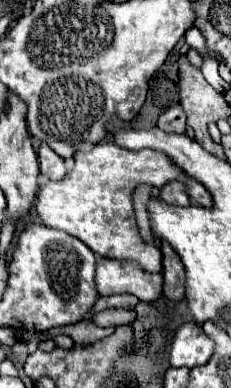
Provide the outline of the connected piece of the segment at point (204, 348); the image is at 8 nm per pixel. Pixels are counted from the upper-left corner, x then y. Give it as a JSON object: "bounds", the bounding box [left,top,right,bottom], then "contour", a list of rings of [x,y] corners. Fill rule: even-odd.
{"bounds":[170,323,214,367],"contour":[[[184,323],[174,331],[170,343],[172,367],[198,367],[204,365],[214,351],[214,341],[204,333],[198,323]]]}

